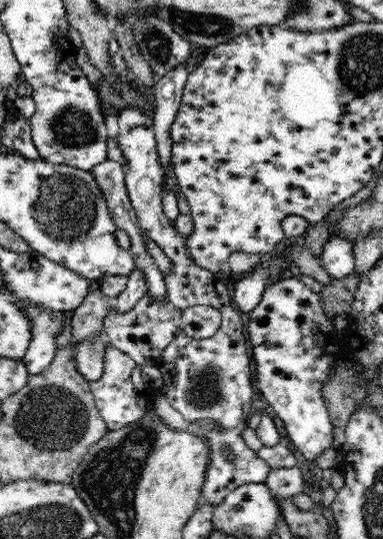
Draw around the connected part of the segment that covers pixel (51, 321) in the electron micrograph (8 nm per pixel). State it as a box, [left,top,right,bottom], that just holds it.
[22,302,66,375]

